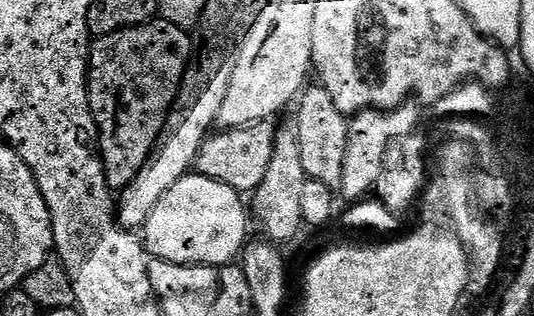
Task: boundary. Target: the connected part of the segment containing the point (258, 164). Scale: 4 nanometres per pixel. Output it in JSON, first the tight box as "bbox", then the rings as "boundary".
{"bbox":[196,120,277,194],"boundary":[[[264,120],[261,124],[250,124],[247,128],[226,128],[210,135],[197,155],[196,175],[223,182],[242,194],[256,192],[263,178],[267,178],[267,166],[271,166],[276,133],[277,124],[273,120]]]}

